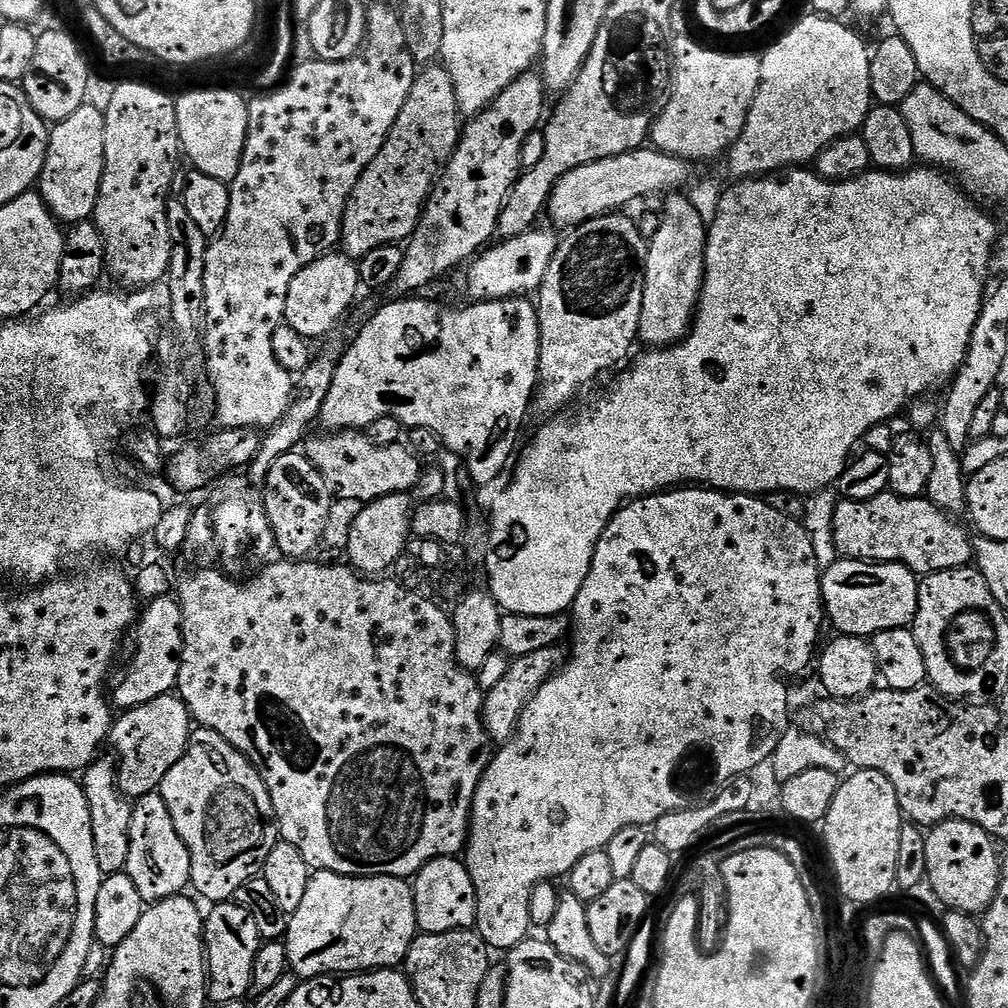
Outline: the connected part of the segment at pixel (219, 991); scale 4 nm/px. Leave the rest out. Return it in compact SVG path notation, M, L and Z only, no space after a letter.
M220 902L211 913L207 913L204 922L204 953L208 959L208 998L213 1005L219 1006L222 1002L244 1000L247 992L253 991L252 975L254 974L254 958L261 946L260 931L254 923L254 917L242 910L242 906L235 902Z

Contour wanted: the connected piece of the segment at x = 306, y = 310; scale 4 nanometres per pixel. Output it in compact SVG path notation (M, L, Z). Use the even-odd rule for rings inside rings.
M343 254L318 256L310 266L298 270L294 282L290 282L284 311L287 327L305 338L324 336L351 310L359 292L362 292L362 285L357 261Z

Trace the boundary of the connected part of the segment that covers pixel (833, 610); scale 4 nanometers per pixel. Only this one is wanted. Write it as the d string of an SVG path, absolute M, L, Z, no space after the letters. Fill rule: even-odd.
M840 558L821 575L820 589L824 595L824 610L827 619L837 628L835 630L837 633L846 636L871 638L882 630L907 628L915 621L920 601L920 580L917 573L908 569L905 564Z

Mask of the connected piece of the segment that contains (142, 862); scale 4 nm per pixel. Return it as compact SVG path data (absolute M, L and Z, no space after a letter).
M159 791L139 797L133 803L130 818L130 858L126 858L128 877L138 886L138 894L146 902L165 900L171 896L181 895L189 887L190 850L186 842L174 830L174 818L170 818L170 810L160 797Z

